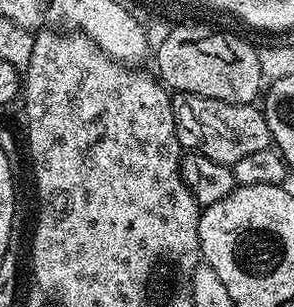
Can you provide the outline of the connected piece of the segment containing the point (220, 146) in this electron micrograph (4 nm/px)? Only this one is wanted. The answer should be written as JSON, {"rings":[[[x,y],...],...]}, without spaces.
{"rings":[[[176,92],[171,104],[174,109],[175,135],[180,146],[219,164],[231,167],[239,159],[270,148],[272,144],[268,122],[265,121],[262,108],[256,104],[231,103],[183,92]]]}

